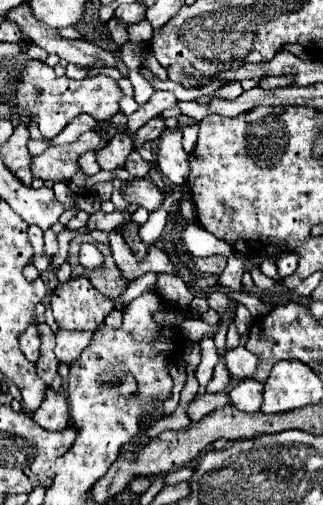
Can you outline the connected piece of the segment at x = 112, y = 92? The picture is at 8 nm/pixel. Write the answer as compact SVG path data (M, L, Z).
M40 60L24 62L22 72L20 76L16 76L16 80L16 114L20 116L20 122L26 126L30 122L36 122L44 138L58 136L64 130L64 126L78 114L90 114L96 122L110 120L114 114L120 112L120 100L124 96L116 81L104 74L96 74L84 80L70 80L66 76L58 78L54 70Z

